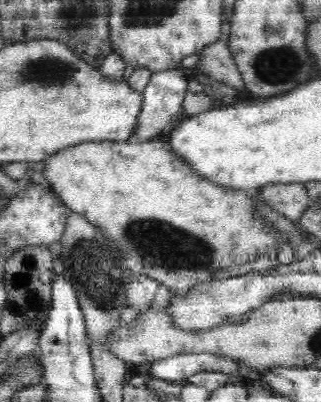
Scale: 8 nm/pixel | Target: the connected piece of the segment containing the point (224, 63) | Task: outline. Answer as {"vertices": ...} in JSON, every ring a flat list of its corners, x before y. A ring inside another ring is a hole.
{"vertices":[[223,22,220,26,219,40,212,45,207,45,198,53,199,64,196,68,213,80,241,89,245,87,245,81,233,61,232,51,228,49,229,33,229,22]]}

